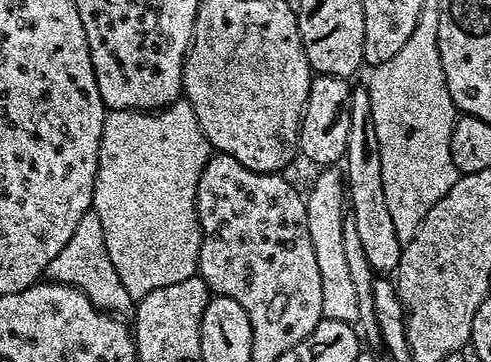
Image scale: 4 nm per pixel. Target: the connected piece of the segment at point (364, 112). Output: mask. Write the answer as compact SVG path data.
M355 88L351 91L351 123L345 155L346 166L345 194L349 199L349 212L356 220L362 251L365 252L365 257L376 275L394 275L399 268L404 243L399 241L397 228L393 228L393 217L389 214L389 205L386 204L386 190L382 186L382 160L379 156L375 124L371 119L369 92L365 88Z

